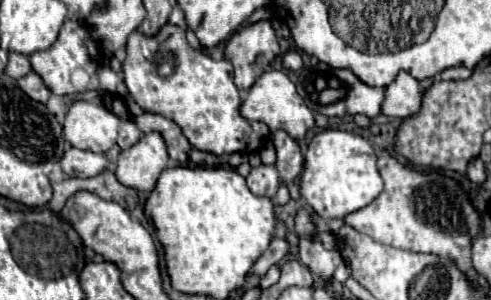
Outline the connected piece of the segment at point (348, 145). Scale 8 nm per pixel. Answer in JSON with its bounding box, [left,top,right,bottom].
[300,130,382,220]

